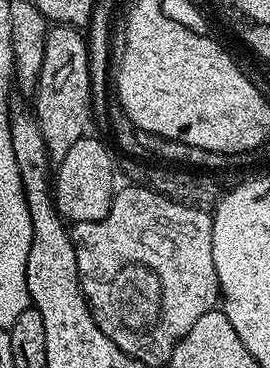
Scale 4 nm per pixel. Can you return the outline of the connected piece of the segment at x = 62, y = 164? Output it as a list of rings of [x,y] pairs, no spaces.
[[[84,136],[65,152],[65,160],[61,160],[53,170],[53,193],[55,196],[55,206],[59,210],[59,217],[68,223],[92,222],[101,220],[109,212],[111,202],[115,199],[117,183],[115,183],[115,162],[111,159],[111,154],[107,151],[107,146],[99,138]]]

